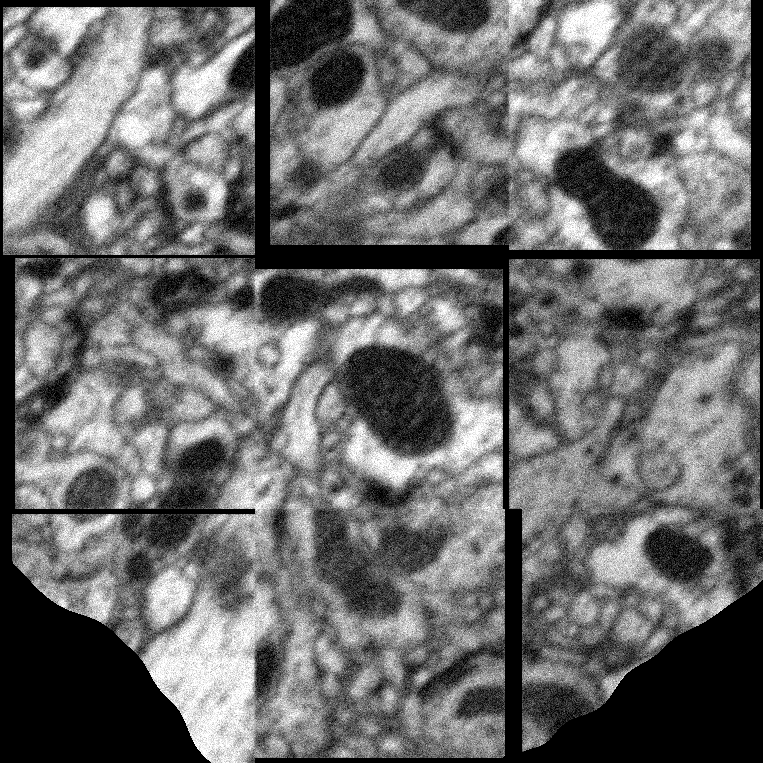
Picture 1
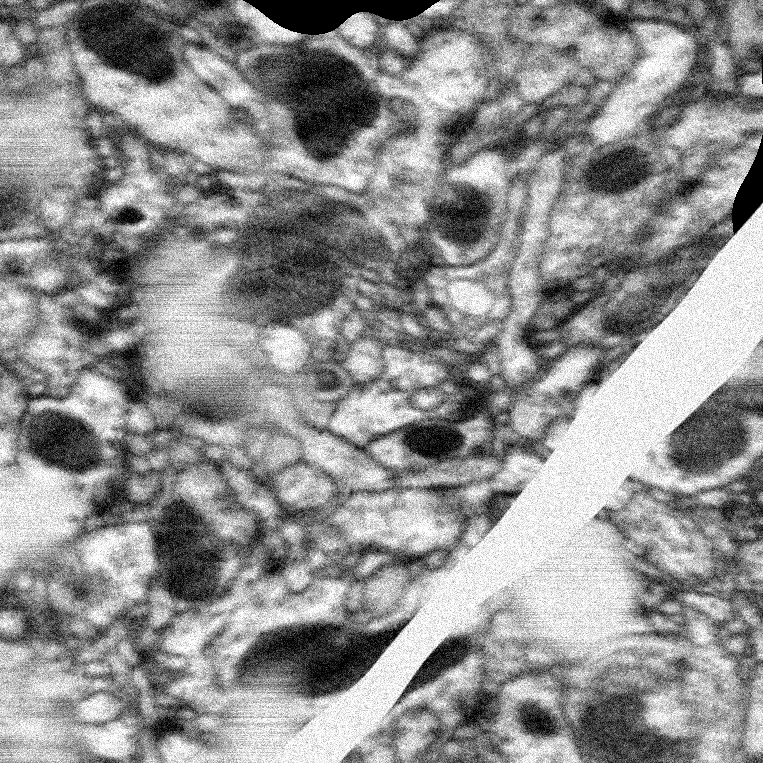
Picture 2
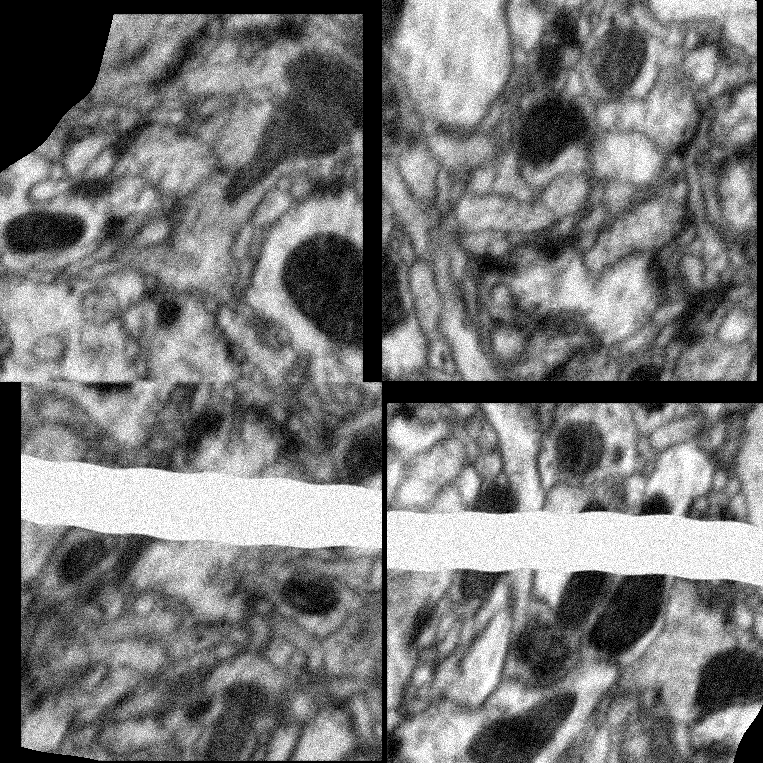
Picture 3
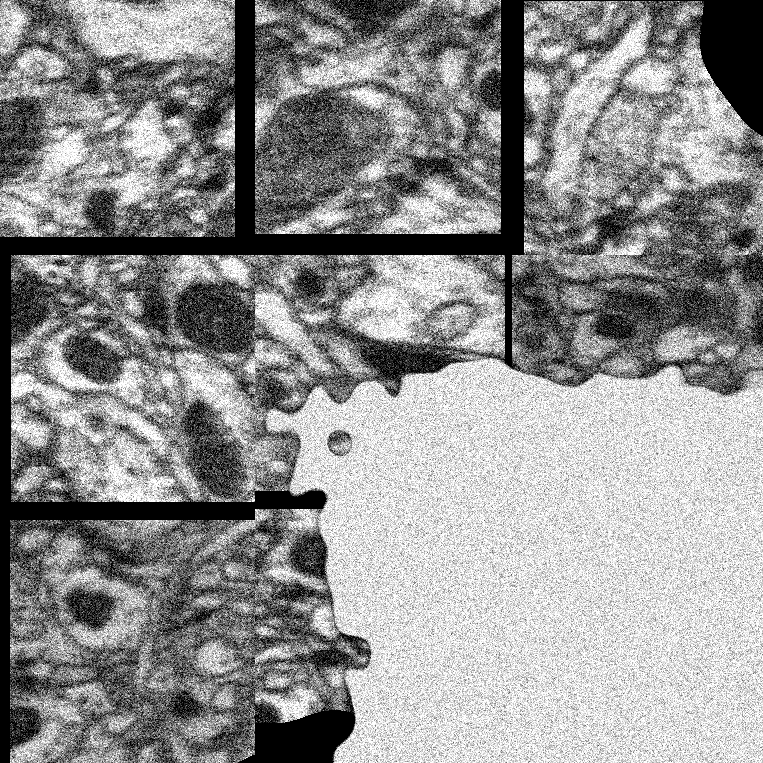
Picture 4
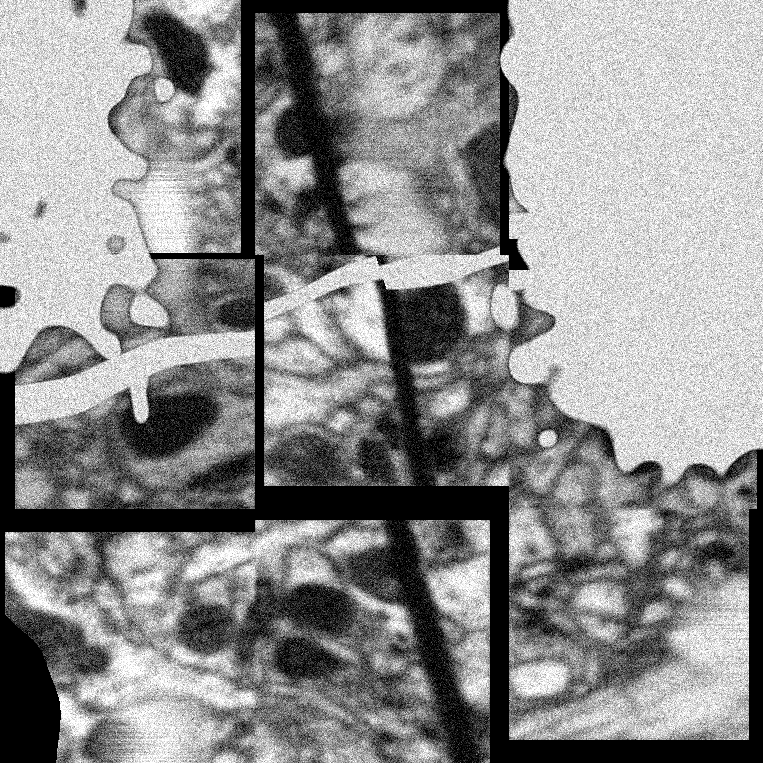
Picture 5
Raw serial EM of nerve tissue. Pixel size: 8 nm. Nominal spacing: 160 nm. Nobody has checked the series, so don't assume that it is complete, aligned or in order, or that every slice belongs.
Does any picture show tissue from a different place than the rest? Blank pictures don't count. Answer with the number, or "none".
none

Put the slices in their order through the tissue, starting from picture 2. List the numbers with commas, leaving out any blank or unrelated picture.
2, 4, 1, 3, 5

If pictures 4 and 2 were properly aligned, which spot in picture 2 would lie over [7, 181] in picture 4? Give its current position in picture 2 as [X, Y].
[4, 238]

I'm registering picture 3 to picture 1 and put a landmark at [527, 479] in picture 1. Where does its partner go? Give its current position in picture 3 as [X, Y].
[207, 242]

